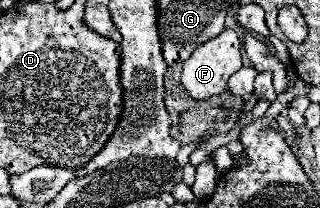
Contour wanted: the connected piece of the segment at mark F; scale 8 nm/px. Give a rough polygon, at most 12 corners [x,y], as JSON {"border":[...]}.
{"border":[[234,29],[196,47],[184,63],[190,97],[226,89],[242,67]]}

